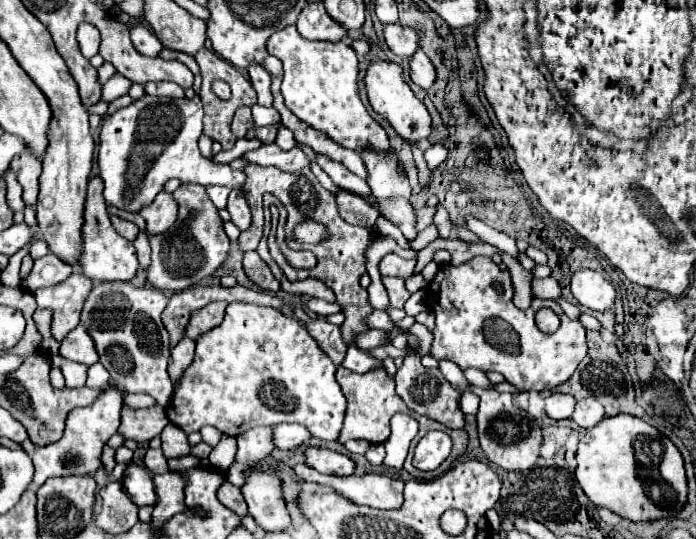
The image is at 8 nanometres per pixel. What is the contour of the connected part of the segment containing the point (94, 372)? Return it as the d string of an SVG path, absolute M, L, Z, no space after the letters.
M96 363L96 365L92 365L92 367L88 369L86 387L100 389L100 387L104 387L108 381L110 381L110 375L108 375L108 371L106 371L106 369L104 369L100 363Z

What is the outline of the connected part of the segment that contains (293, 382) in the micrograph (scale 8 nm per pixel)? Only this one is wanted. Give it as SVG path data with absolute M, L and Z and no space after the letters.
M230 303L224 321L212 331L204 333L196 341L196 357L186 369L178 387L174 389L170 407L166 409L168 419L178 425L184 433L200 431L204 425L220 429L224 435L238 437L256 425L278 425L278 423L300 423L322 441L334 441L342 429L346 399L340 385L334 379L336 365L310 337L306 327L282 315L274 307Z

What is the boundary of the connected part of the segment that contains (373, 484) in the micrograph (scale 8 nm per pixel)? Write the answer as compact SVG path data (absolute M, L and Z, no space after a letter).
M296 465L294 473L300 479L314 481L326 487L332 487L334 491L342 493L348 499L354 499L358 505L368 505L374 509L398 509L402 505L402 479L390 479L386 475L378 473L366 473L366 475L350 475L350 477L334 477L334 475L322 475L314 471L308 465Z

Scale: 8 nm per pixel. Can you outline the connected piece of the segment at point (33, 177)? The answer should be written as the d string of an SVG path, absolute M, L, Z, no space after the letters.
M20 153L12 159L10 169L16 173L18 183L24 189L26 205L34 205L38 199L38 175L42 173L42 163L34 159L32 153Z

